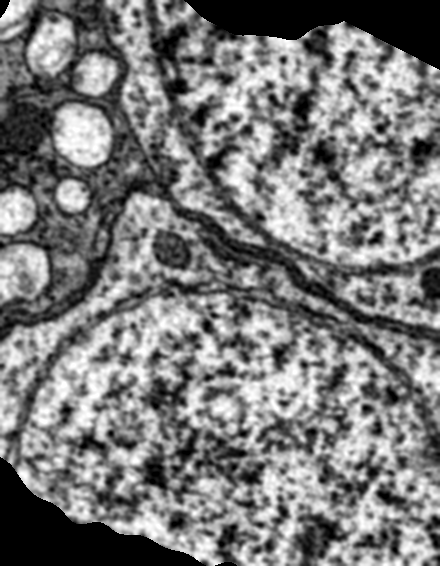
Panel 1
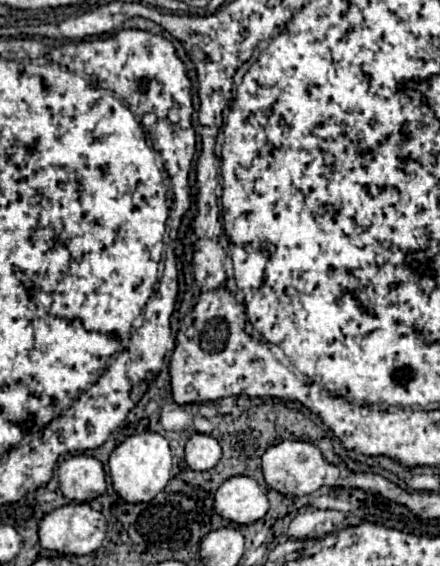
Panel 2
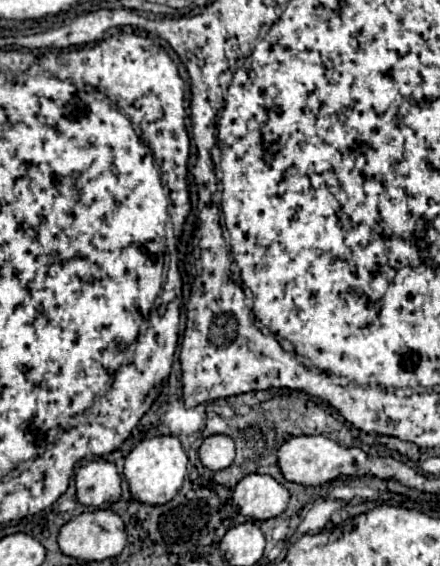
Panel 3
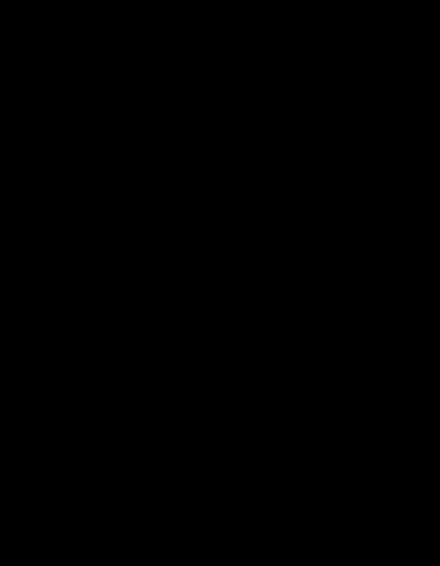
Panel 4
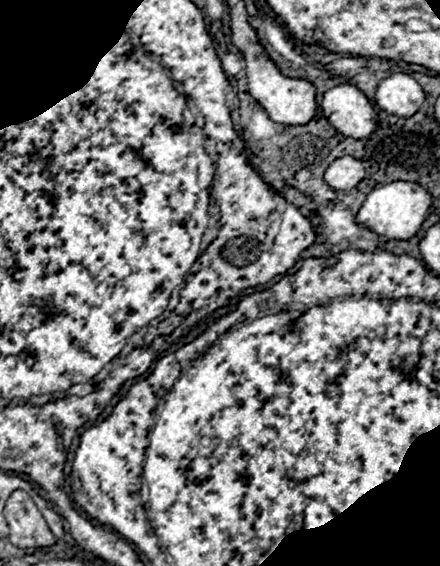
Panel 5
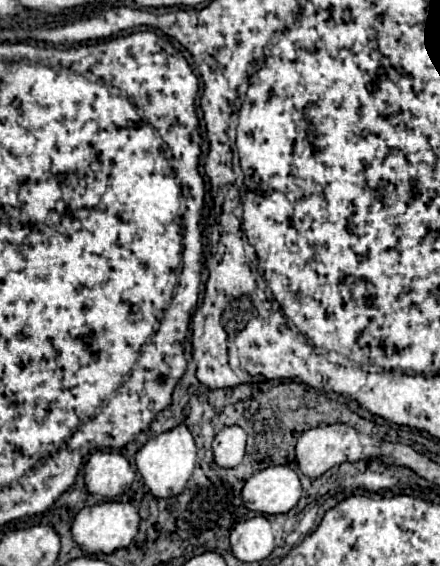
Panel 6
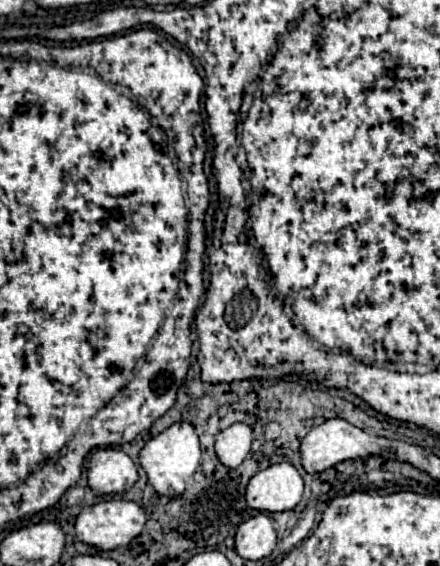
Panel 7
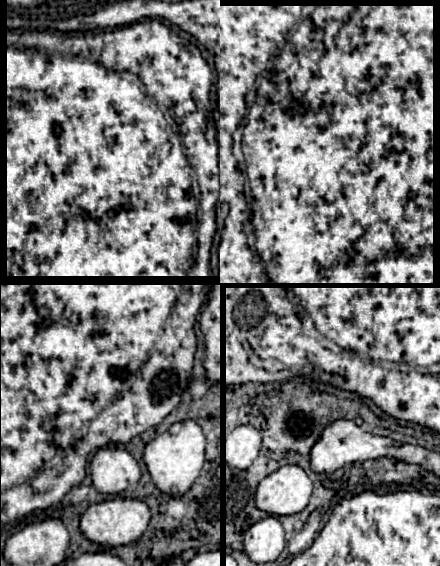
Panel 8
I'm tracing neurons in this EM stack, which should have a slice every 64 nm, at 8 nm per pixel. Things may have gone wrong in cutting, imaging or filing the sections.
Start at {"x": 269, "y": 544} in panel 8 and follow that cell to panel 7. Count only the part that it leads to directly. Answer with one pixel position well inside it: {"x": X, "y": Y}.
{"x": 256, "y": 539}

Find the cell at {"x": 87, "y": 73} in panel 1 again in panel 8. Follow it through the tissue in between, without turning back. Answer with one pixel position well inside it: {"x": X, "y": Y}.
{"x": 113, "y": 470}

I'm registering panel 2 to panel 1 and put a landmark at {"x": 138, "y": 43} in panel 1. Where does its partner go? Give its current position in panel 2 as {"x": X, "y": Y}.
{"x": 31, "y": 453}

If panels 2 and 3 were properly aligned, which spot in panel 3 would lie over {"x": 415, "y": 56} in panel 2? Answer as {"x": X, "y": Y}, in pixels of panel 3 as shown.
{"x": 400, "y": 44}

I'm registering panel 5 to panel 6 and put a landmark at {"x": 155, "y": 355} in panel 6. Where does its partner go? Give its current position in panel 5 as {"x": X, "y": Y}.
{"x": 317, "y": 287}

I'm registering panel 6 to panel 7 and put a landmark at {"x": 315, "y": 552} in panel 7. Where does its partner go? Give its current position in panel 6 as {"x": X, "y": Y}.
{"x": 315, "y": 552}

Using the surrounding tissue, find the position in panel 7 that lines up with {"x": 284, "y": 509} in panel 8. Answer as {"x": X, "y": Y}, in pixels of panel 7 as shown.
{"x": 279, "y": 504}

